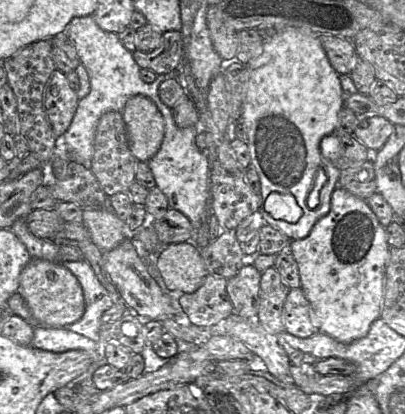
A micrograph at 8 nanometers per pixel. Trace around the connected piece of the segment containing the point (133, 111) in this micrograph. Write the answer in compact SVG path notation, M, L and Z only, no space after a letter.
M134 95L127 100L122 115L133 156L149 161L159 151L165 134L160 111L151 99Z

